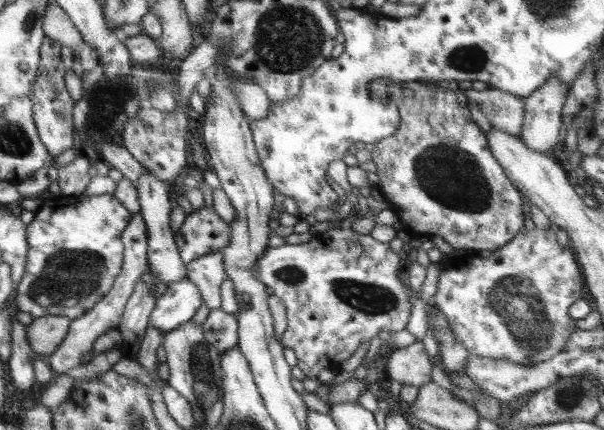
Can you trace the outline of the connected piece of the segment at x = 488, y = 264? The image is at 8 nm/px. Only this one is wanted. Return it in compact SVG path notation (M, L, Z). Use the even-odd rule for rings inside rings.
M528 224L509 243L493 250L489 257L475 259L475 265L442 271L437 283L437 294L433 298L447 318L455 340L480 357L507 359L517 365L529 361L545 363L565 351L569 337L578 329L569 309L583 295L584 275L574 251L570 246L562 247L550 227L537 229Z

